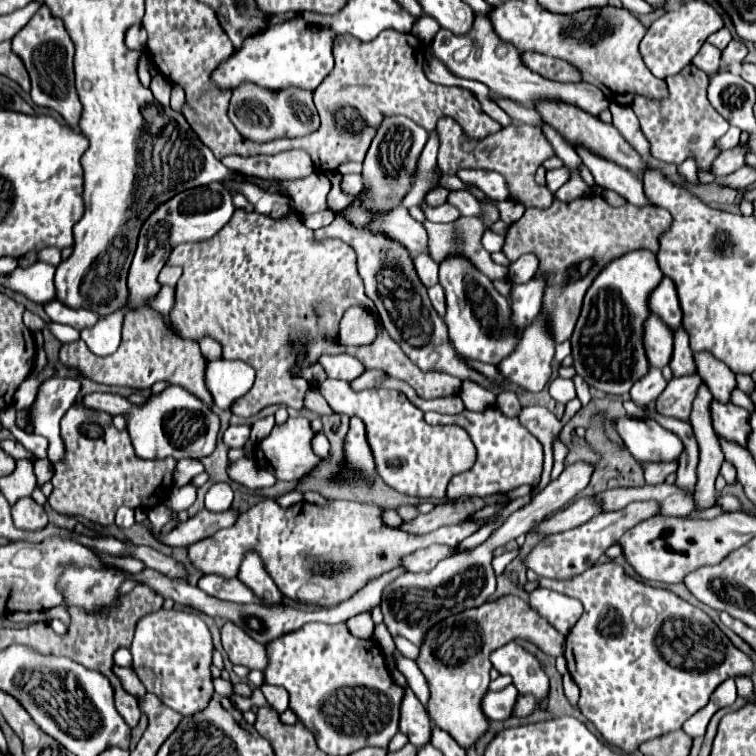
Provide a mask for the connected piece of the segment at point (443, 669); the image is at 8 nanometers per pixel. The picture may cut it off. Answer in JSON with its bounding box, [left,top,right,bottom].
[416,596,564,748]

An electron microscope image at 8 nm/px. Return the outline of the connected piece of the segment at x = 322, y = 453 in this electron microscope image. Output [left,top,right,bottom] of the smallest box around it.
[312,432,330,458]

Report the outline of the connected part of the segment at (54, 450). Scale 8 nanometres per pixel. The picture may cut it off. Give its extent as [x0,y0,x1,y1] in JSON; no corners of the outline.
[32,378,80,464]

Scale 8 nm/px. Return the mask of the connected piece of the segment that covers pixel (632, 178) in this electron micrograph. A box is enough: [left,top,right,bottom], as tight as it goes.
[576,146,650,206]

